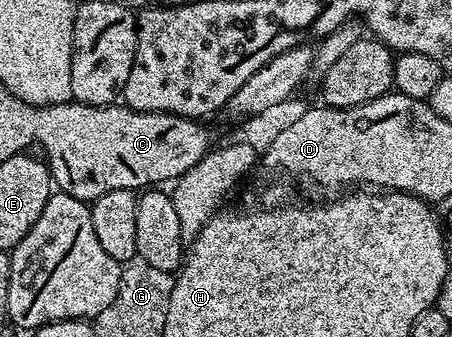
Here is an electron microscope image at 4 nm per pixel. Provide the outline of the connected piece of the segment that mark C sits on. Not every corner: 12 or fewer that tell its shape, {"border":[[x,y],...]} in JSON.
{"border":[[124,104],[34,113],[56,189],[86,204],[197,170],[200,121]]}

